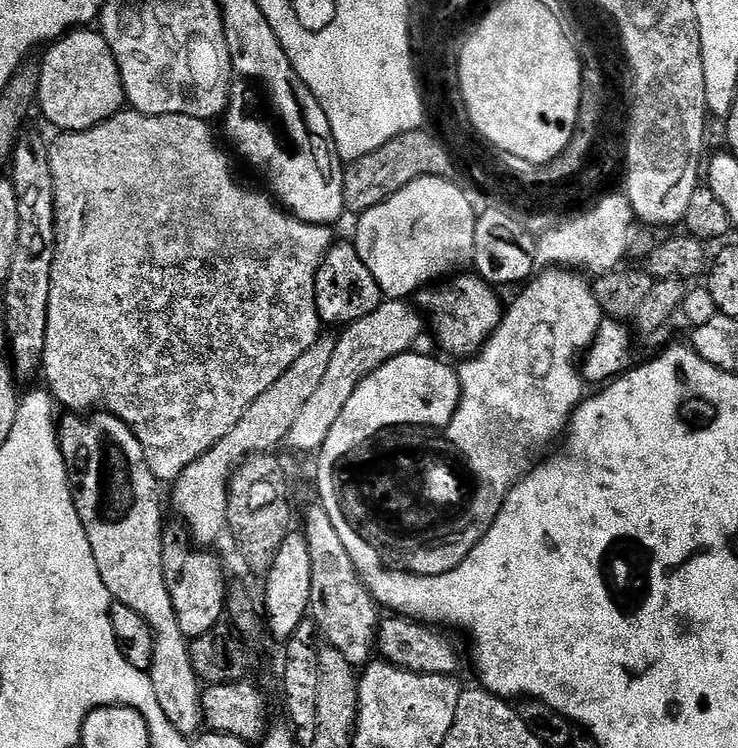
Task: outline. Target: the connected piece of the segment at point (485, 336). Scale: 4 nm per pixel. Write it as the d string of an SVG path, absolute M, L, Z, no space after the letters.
M456 274L435 286L421 288L414 300L419 311L426 317L430 332L432 328L436 335L437 342L452 356L471 358L483 349L484 343L494 334L504 319L506 308L503 303L500 305L500 300L496 297L497 289L479 274L460 275L464 274Z

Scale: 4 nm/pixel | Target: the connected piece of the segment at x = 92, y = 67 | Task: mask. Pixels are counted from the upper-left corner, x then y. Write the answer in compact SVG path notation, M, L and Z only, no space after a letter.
M73 30L66 36L47 45L44 60L39 61L40 85L38 86L38 112L45 116L61 133L85 132L87 128L97 128L102 121L109 120L125 107L122 74L118 70L118 62L114 58L114 50L110 50L110 42L106 42L103 32L99 30Z

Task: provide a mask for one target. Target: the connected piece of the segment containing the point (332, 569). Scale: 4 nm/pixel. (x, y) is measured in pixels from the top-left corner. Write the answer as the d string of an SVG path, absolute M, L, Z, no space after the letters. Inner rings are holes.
M322 506L308 512L302 531L310 546L310 609L319 635L325 636L327 647L338 650L353 666L369 663L374 652L378 627L378 605L368 592L360 571L354 566L350 552L342 546L330 514ZM369 655L369 656L368 656Z

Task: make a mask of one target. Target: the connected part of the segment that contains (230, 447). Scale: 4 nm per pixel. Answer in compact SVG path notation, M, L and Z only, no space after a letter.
M321 335L314 346L310 346L310 350L306 350L306 354L302 354L302 358L298 358L298 362L294 362L294 366L290 366L290 370L286 370L286 374L282 374L282 378L278 378L270 390L266 390L266 394L250 405L246 414L242 414L238 426L234 426L226 438L222 438L194 462L190 462L190 466L186 466L186 470L182 470L180 477L171 485L172 504L184 519L183 527L190 536L192 531L191 539L197 545L212 546L220 535L225 535L228 527L228 483L232 481L232 475L249 456L271 453L275 444L285 443L298 414L302 414L302 406L306 406L306 401L322 383L326 366L330 366L330 358L334 358L336 342L335 335Z

